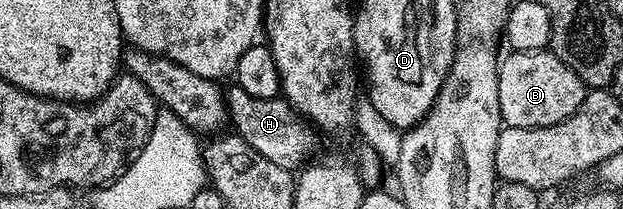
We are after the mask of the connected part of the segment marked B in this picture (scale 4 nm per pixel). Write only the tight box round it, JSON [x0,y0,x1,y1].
[499,50,589,128]

